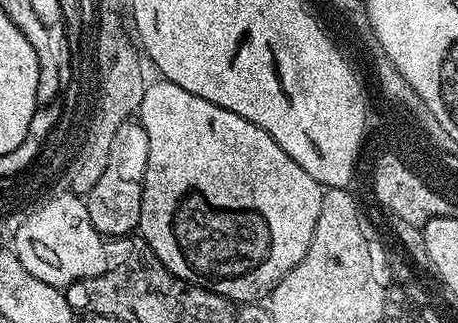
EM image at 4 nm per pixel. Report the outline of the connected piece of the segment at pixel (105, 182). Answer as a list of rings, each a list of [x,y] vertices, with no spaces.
[[[131,118],[125,124],[121,124],[116,130],[116,138],[112,138],[112,150],[110,151],[110,165],[100,174],[100,180],[92,190],[86,193],[84,199],[88,206],[88,218],[92,218],[96,230],[103,237],[126,236],[137,229],[140,222],[140,206],[142,205],[142,183],[146,177],[146,155],[148,154],[148,134],[144,126],[137,119]]]

